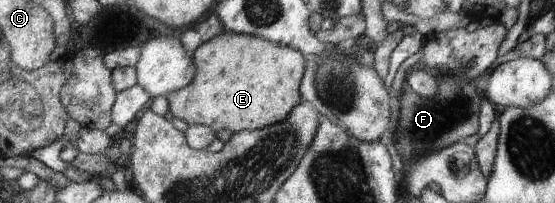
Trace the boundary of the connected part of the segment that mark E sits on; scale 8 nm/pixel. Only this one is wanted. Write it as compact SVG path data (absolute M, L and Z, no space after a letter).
M222 32L200 45L194 51L192 59L197 69L193 82L167 96L170 113L184 120L189 126L206 125L215 133L226 129L232 134L243 130L261 129L288 119L294 107L300 103L298 87L304 73L304 55L294 48L272 43L257 36Z

